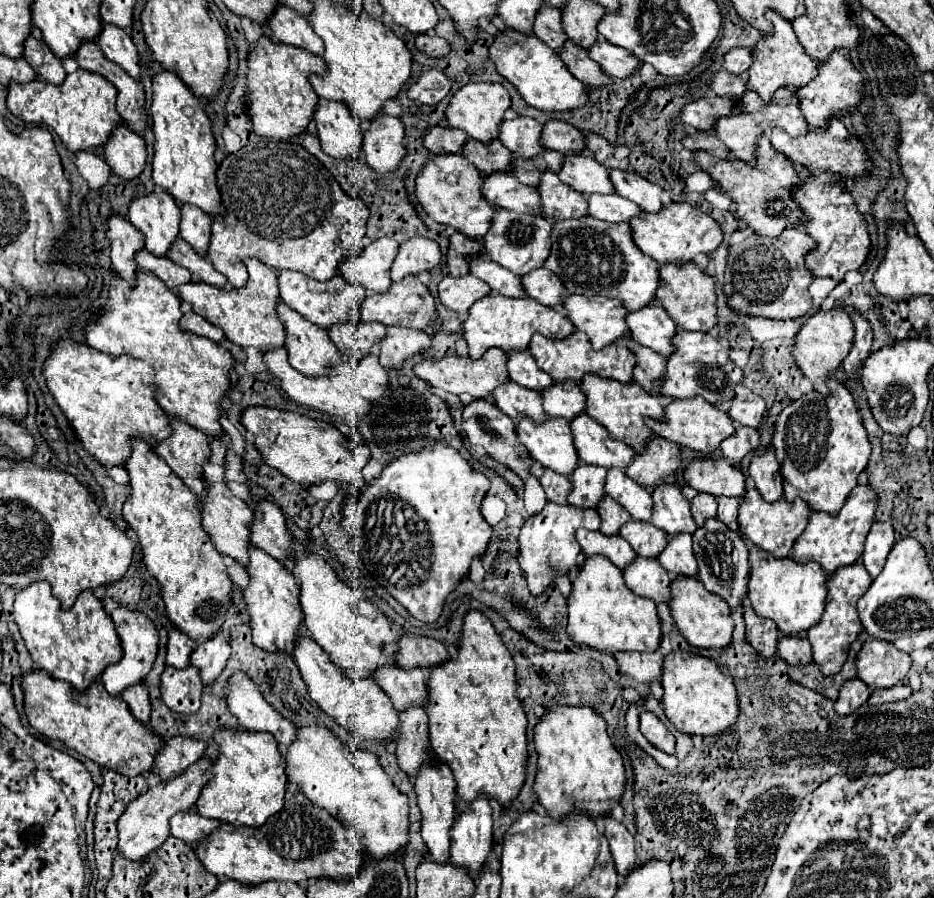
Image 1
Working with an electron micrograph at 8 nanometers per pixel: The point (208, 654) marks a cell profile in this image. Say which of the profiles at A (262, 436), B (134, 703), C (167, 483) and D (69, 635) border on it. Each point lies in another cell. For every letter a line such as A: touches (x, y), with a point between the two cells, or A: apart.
A: apart
B: apart
C: touches (210, 637)
D: apart

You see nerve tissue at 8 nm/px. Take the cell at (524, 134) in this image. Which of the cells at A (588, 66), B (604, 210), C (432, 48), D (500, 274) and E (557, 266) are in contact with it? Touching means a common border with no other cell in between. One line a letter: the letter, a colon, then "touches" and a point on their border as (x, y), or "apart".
A: apart
B: apart
C: apart
D: apart
E: apart

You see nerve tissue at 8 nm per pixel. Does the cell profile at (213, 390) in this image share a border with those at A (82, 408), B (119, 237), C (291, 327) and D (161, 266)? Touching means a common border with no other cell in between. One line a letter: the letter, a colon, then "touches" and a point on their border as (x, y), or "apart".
A: touches (120, 355)
B: touches (124, 278)
C: apart
D: touches (157, 279)

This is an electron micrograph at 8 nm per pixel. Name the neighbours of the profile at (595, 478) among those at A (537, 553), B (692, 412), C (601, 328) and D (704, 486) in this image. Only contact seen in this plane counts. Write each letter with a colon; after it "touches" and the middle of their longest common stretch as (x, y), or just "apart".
A: touches (580, 506)
B: apart
C: apart
D: apart

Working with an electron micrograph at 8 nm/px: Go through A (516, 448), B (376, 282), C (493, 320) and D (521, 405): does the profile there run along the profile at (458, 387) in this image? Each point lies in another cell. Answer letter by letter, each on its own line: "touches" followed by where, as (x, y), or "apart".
A: touches (481, 398)
B: apart
C: touches (485, 350)
D: touches (498, 386)

